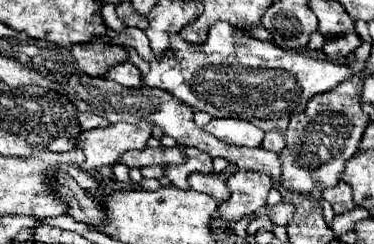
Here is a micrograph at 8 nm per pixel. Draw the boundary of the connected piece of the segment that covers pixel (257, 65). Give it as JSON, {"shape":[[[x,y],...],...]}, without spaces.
{"shape":[[[217,21],[207,37],[207,43],[193,47],[179,35],[171,35],[171,45],[167,53],[157,61],[149,49],[149,39],[145,31],[137,27],[123,29],[117,39],[111,39],[121,47],[133,47],[137,53],[149,61],[151,71],[143,77],[149,87],[159,87],[169,91],[173,97],[189,103],[197,111],[205,111],[211,117],[235,117],[245,119],[265,133],[277,131],[285,137],[287,123],[291,115],[305,111],[307,101],[317,95],[337,87],[341,81],[353,77],[345,65],[335,65],[329,61],[317,61],[305,57],[293,49],[281,49],[273,43],[263,43],[251,35],[235,31],[229,23]]]}

